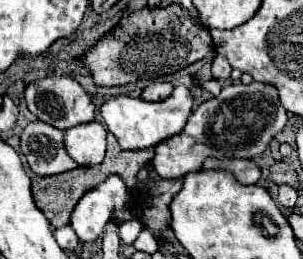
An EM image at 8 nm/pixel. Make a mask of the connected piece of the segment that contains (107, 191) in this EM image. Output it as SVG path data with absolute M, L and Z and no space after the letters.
M110 176L104 184L82 196L72 212L70 226L82 242L94 242L102 234L106 222L124 222L132 216L128 198L130 194L120 176Z

